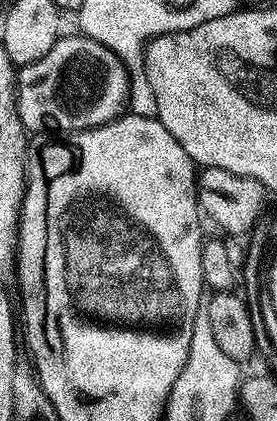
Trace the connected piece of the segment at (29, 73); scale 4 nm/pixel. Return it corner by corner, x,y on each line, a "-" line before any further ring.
67,35
58,38
57,44
46,55
39,57
39,61
26,63
20,68
17,77
17,112
26,132
45,131
48,127
53,133
90,131
118,118
126,110
129,101
129,75
120,56
99,41
90,39
88,35

